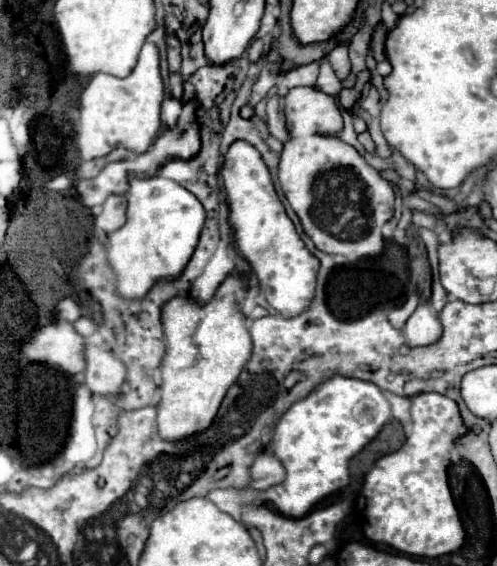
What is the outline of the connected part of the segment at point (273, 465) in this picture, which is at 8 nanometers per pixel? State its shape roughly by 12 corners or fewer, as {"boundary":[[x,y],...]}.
{"boundary":[[263,451],[251,467],[253,489],[269,489],[285,479],[285,469]]}

